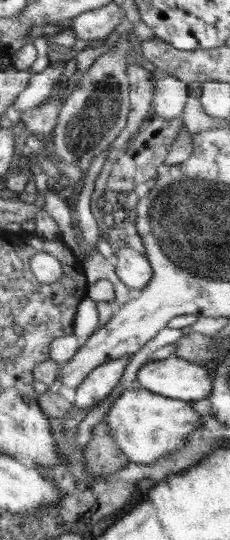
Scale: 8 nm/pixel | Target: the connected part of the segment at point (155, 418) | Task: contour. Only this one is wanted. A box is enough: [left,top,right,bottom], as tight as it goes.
[101,387,203,464]

